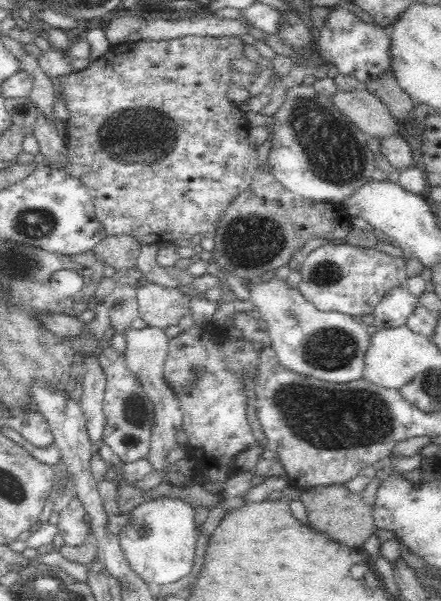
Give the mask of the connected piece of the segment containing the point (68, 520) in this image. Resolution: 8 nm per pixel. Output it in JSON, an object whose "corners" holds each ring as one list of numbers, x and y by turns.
{"corners":[[77,495,73,496,67,506,59,512,58,533,61,534,65,544,73,546,90,539,87,536,89,523,83,519,85,514,87,509]]}

